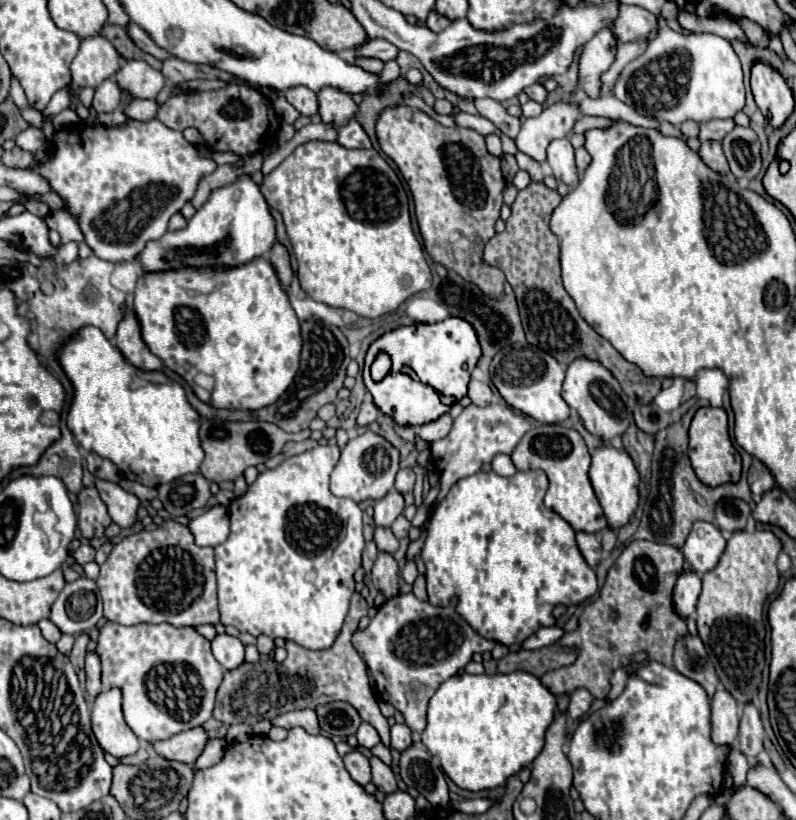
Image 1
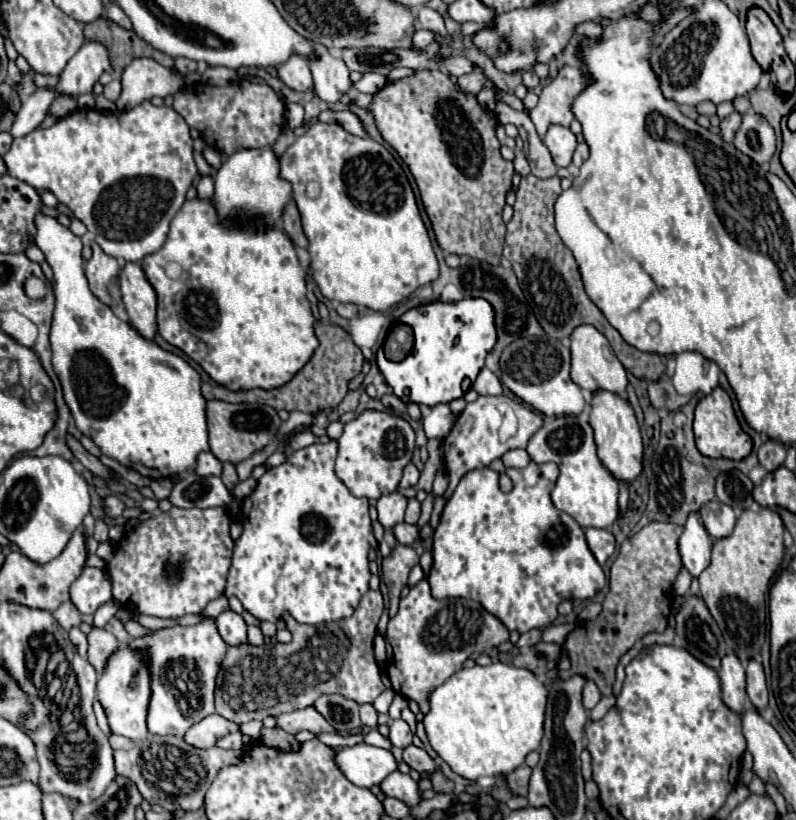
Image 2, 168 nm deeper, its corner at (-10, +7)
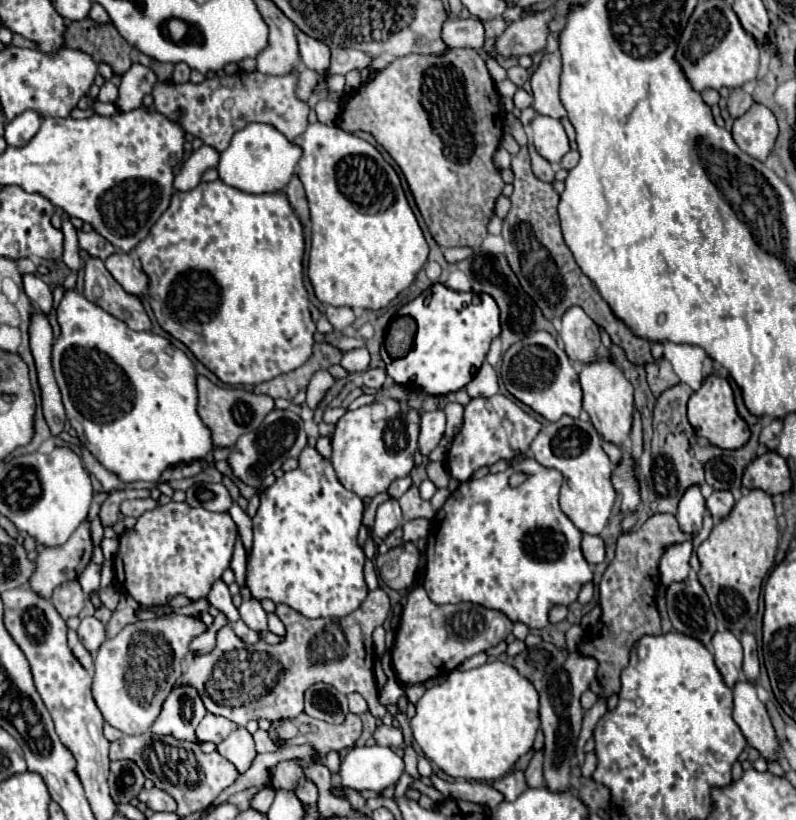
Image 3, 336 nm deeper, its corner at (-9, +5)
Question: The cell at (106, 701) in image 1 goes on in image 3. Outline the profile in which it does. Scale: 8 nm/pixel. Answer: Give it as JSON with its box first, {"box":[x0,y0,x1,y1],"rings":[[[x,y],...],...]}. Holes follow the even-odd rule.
{"box":[92,613,208,735],"rings":[[[164,613],[162,617],[156,617],[156,619],[148,619],[148,621],[136,621],[136,623],[130,623],[126,625],[116,637],[112,639],[106,639],[96,657],[94,657],[94,667],[96,667],[96,673],[94,673],[94,681],[92,681],[92,697],[98,705],[98,709],[102,711],[104,719],[120,729],[122,733],[126,735],[140,735],[140,733],[146,733],[154,719],[160,715],[162,711],[162,703],[164,699],[170,695],[172,687],[180,681],[182,677],[182,663],[186,657],[192,657],[192,651],[188,649],[190,641],[196,639],[196,635],[202,635],[208,627],[198,619],[198,617],[190,617],[190,615],[180,615],[180,613]],[[128,669],[134,669],[132,673],[132,683],[126,685],[126,671]]]}

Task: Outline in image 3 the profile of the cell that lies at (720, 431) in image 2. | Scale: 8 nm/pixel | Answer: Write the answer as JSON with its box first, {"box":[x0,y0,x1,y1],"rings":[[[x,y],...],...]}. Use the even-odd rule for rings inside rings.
{"box":[688,375,750,449],"rings":[[[708,375],[704,379],[702,387],[692,393],[692,397],[688,399],[688,421],[694,427],[696,435],[706,437],[712,445],[716,445],[720,449],[738,449],[750,437],[750,429],[746,425],[746,421],[736,411],[732,387],[730,387],[728,379],[724,379],[720,375]]]}

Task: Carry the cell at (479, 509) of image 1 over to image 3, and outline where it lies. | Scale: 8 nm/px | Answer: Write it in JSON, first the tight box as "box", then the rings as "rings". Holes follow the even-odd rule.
{"box":[424,457,592,629],"rings":[[[532,457],[510,465],[502,473],[460,483],[460,487],[446,499],[444,507],[432,519],[424,575],[424,589],[428,591],[428,597],[438,605],[460,601],[478,603],[498,609],[506,613],[510,621],[526,623],[530,629],[546,627],[550,607],[574,603],[582,585],[592,581],[590,565],[580,551],[582,533],[558,505],[560,485],[562,475],[556,469],[536,463]],[[514,471],[528,473],[528,479],[518,487],[510,487],[508,483],[508,477]]]}

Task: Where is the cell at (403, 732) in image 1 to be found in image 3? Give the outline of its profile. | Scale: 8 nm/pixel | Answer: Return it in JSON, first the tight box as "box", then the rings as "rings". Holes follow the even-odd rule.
{"box":[374,725,404,747],"rings":[[[378,725],[374,729],[374,739],[378,745],[388,745],[388,747],[404,747],[402,741],[402,731],[396,727],[388,727],[388,725]]]}

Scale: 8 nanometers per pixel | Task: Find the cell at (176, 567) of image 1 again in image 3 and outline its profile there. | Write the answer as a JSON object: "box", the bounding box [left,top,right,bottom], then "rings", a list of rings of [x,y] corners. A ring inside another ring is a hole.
{"box":[114,501,238,605],"rings":[[[176,501],[158,505],[156,509],[140,515],[136,519],[136,525],[120,537],[120,549],[114,557],[114,573],[118,579],[118,587],[130,593],[140,605],[166,603],[174,595],[186,595],[192,601],[204,599],[212,583],[220,579],[224,569],[230,567],[236,533],[238,529],[230,513],[212,513],[212,511],[196,509],[196,507],[190,507],[188,503],[176,503]]]}

